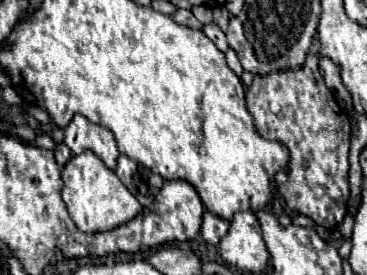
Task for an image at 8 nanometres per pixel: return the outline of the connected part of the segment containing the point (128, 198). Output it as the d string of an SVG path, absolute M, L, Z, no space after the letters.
M82 152L78 156L72 156L72 160L62 170L62 180L64 180L62 198L66 202L66 208L78 230L86 234L112 230L120 224L130 222L134 216L142 212L140 202L126 190L118 176L112 170L108 170L94 152Z

